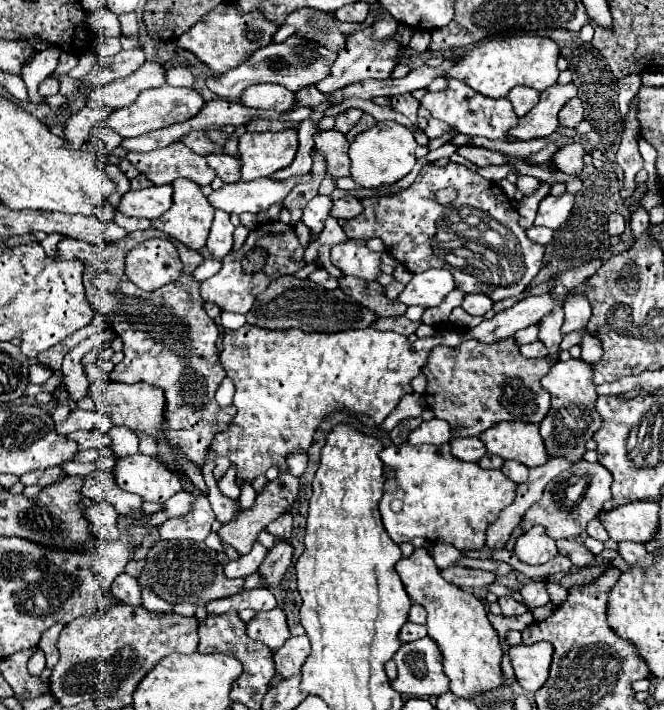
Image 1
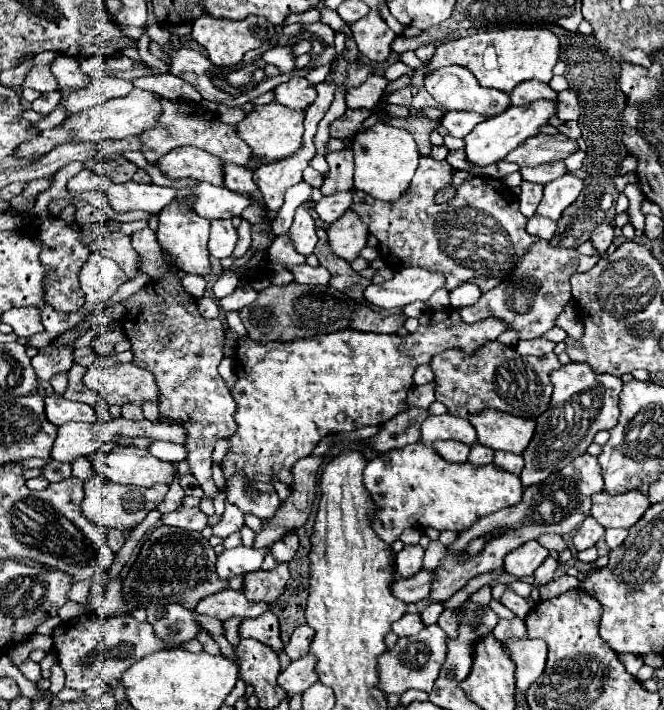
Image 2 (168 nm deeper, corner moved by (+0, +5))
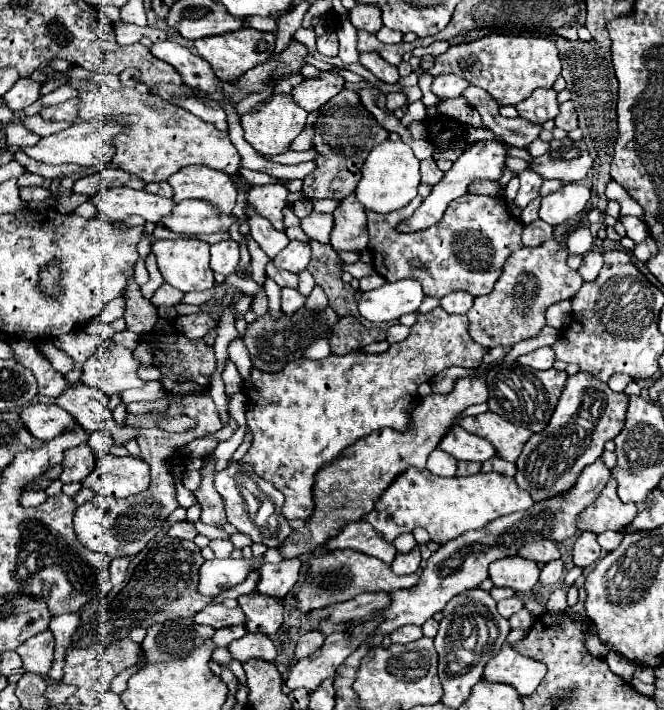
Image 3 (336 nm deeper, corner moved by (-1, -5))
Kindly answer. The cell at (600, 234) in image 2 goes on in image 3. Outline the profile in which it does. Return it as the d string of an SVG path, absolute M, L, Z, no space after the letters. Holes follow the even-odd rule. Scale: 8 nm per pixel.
M590 250L588 254L584 254L584 262L582 262L582 266L578 268L578 272L582 274L582 278L584 278L586 282L590 282L590 280L594 280L594 278L598 276L602 264L604 264L602 252L600 252L600 250Z

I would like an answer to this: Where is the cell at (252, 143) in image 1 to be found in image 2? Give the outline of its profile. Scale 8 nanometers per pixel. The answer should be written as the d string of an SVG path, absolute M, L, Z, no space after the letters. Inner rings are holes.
M271 102L267 106L255 106L255 110L251 110L237 124L237 132L251 146L255 160L259 160L263 164L271 164L271 162L279 162L279 160L287 158L301 146L303 116L305 116L303 110L291 110L291 108L285 108L283 104Z

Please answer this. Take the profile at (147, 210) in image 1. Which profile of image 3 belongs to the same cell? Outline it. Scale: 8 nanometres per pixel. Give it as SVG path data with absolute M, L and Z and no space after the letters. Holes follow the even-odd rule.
M124 186L98 192L94 204L104 212L110 222L126 220L128 216L138 214L146 222L154 224L158 224L176 206L172 198L162 198L158 194L148 194L146 190L132 190Z

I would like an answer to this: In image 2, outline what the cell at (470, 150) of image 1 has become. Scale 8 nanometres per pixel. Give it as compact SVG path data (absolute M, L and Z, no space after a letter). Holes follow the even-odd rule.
M537 134L533 140L525 140L521 148L515 148L513 152L507 154L507 162L517 162L519 166L539 166L547 162L557 162L565 160L575 152L573 140L567 136L555 134L555 136L545 136Z

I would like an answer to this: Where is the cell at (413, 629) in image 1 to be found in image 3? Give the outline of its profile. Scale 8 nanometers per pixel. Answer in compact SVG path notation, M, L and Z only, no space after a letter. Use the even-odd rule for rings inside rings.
M402 626L402 628L398 628L398 630L394 630L390 634L390 640L394 644L408 644L408 642L414 642L414 640L418 640L422 636L424 634L422 634L420 626Z

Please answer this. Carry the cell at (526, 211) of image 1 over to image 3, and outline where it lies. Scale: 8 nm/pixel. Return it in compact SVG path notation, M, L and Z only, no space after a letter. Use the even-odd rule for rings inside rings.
M540 198L532 200L532 202L521 211L521 221L524 222L524 224L530 224L530 222L538 220L538 208L540 208Z

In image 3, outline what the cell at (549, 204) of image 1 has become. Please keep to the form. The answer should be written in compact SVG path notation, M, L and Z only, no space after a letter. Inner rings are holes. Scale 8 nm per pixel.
M566 184L560 190L542 198L540 218L550 226L558 226L586 208L590 190L582 184Z

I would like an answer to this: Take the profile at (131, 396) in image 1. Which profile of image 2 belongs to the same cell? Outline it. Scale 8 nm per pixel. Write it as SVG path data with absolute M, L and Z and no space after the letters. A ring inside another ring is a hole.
M113 354L99 356L83 376L85 386L99 394L109 406L133 402L141 406L145 400L157 400L159 390L153 374L131 364L119 362Z

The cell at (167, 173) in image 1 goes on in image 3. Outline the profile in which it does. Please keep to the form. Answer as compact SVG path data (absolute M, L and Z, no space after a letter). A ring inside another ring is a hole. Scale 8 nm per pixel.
M184 166L168 178L168 184L174 190L174 202L202 198L214 202L222 212L232 212L236 206L238 190L234 180L220 170L206 166Z

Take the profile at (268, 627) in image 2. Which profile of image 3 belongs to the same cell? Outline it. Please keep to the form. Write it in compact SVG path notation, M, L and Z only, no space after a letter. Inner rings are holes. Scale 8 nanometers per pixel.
M246 632L242 638L234 640L228 650L232 652L232 656L240 662L246 662L250 658L262 658L268 662L274 662L278 652L274 642L270 640L270 636L266 634L256 634L256 632Z

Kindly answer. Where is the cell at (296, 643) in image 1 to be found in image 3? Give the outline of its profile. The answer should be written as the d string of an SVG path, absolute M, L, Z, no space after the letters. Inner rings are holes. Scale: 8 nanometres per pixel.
M318 630L306 632L304 636L300 636L300 640L296 644L296 658L306 658L306 656L314 654L316 650L320 650L322 644L324 644L324 638Z

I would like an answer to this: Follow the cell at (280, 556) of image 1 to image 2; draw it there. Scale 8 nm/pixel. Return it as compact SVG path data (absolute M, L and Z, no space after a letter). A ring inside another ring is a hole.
M277 564L271 572L249 572L243 576L243 592L251 602L265 602L273 606L283 594L289 580L287 564Z

